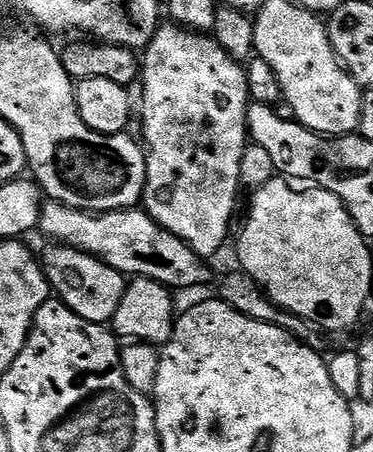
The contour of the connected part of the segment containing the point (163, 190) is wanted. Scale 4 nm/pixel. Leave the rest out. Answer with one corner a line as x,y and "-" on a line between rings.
174,23
164,24
155,32
155,38
148,43
141,53
141,86
143,85
143,137
147,155
147,182
143,188
142,208
165,231
177,235
204,259
211,256
227,241
227,232
231,229
231,216
235,213
235,200
241,194
239,176
241,175
241,155
249,144
247,131
247,110
249,98
247,95
247,71
240,62
234,61
228,53
215,42
214,36
196,33
184,29

